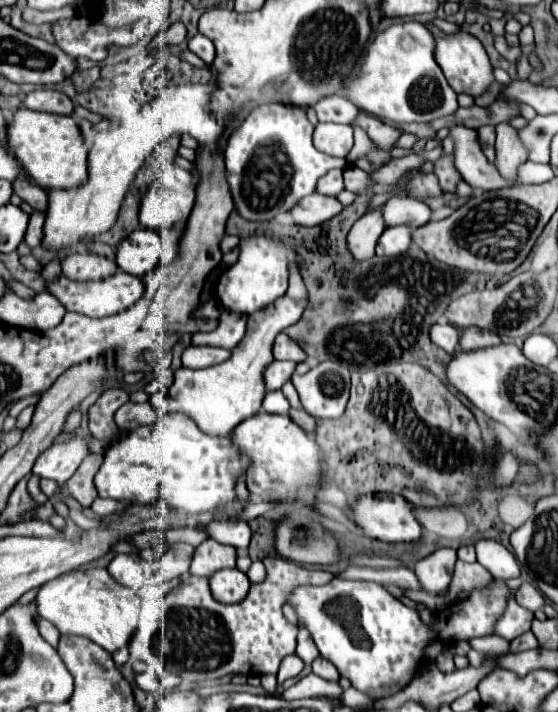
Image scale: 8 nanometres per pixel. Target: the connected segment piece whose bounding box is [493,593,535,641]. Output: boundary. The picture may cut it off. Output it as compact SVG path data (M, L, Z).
M511 593L503 615L495 621L493 635L499 635L499 637L511 641L511 639L527 633L527 631L531 629L531 621L533 621L533 619L535 619L534 613L525 609L525 607L521 607L521 605L515 601L515 595Z

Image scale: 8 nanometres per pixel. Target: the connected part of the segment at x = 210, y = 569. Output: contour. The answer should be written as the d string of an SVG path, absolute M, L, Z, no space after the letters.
M211 537L205 539L195 549L191 573L201 575L201 577L209 577L217 569L223 569L223 567L235 567L235 547L223 545Z

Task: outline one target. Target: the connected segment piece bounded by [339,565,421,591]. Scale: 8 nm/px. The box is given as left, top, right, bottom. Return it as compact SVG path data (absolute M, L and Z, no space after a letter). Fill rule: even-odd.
M347 567L339 577L347 579L361 579L361 581L373 581L379 585L397 585L401 589L421 589L419 581L415 579L415 573L409 567L389 567L389 569L375 569L375 567Z

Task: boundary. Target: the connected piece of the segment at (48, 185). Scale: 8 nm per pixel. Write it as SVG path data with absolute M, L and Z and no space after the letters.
M21 107L7 129L11 153L21 161L33 181L45 189L75 189L87 181L89 151L73 117L33 113Z

